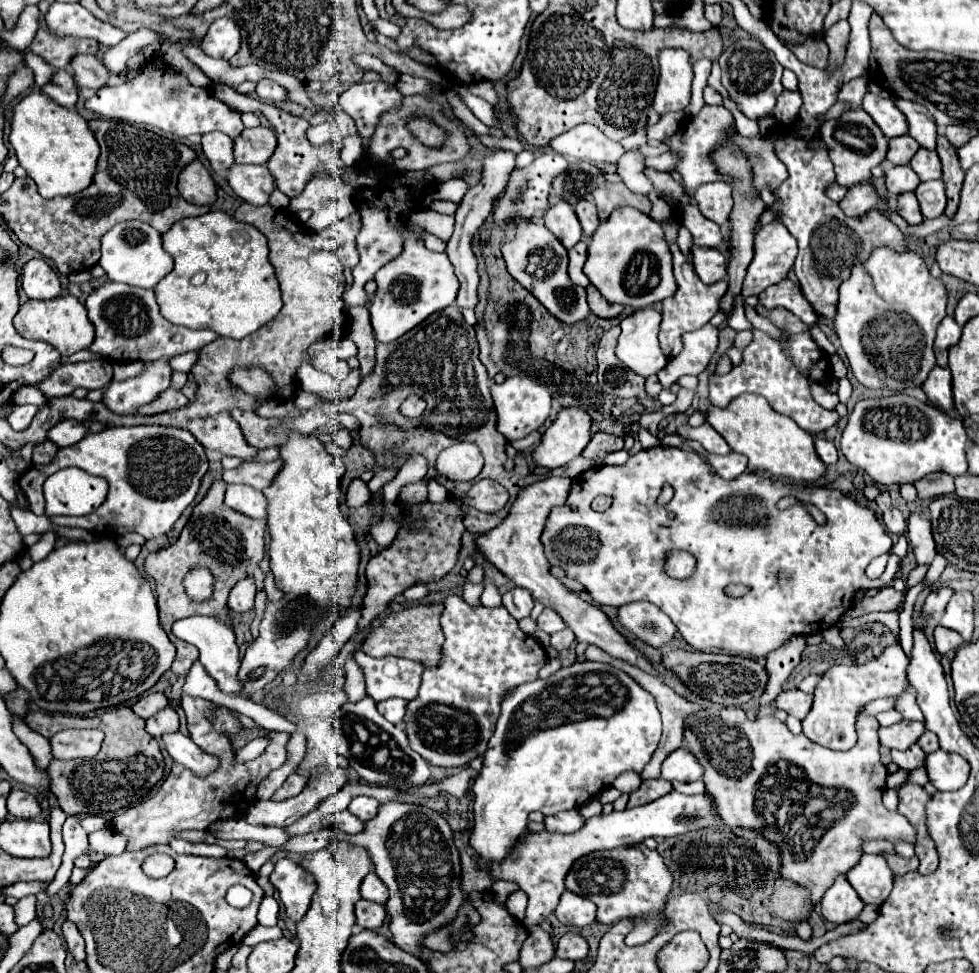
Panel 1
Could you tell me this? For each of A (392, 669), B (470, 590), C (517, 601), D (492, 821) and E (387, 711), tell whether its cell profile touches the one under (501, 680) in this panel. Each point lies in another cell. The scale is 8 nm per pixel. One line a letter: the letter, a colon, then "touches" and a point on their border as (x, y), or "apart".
A: touches (418, 686)
B: touches (468, 602)
C: touches (510, 613)
D: touches (499, 710)
E: touches (405, 710)

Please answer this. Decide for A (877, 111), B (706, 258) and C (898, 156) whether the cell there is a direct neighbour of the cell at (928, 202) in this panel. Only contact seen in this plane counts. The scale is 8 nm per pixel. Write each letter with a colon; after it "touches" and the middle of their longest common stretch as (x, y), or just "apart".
A: apart
B: apart
C: apart

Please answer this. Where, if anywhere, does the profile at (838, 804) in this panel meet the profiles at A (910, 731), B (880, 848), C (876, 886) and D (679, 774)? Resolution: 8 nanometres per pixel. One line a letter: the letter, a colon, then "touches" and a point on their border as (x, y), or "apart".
A: touches (878, 735)
B: touches (875, 839)
C: touches (855, 865)
D: touches (697, 758)

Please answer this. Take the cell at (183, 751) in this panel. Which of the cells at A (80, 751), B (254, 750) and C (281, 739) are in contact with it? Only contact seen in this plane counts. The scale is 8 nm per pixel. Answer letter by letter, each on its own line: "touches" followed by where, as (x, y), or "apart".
A: apart
B: apart
C: touches (203, 750)

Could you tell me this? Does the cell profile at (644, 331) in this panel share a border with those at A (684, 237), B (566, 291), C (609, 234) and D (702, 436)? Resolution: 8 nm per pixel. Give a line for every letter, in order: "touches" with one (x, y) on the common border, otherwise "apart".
A: apart
B: apart
C: touches (640, 308)
D: apart

